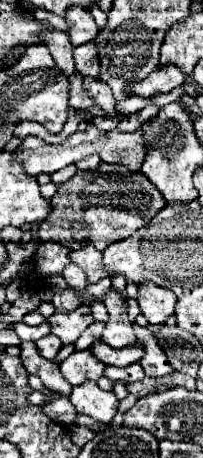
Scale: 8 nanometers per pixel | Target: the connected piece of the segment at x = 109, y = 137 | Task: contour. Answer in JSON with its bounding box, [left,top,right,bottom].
[17,125,145,175]

